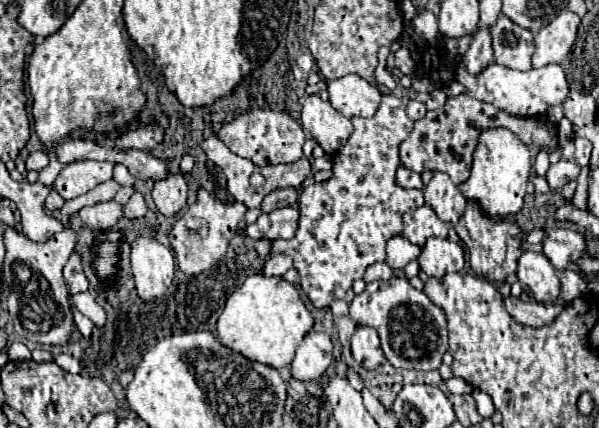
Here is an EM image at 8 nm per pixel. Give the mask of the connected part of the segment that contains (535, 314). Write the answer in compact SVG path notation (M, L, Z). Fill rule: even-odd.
M512 295L504 297L504 307L518 323L532 325L532 327L542 327L544 323L550 323L562 311L562 305L542 305L536 301L524 303L522 299Z

